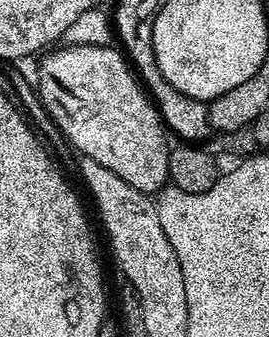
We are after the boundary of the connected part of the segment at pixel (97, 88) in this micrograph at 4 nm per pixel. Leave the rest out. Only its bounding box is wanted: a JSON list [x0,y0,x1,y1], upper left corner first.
[36,44,172,195]

